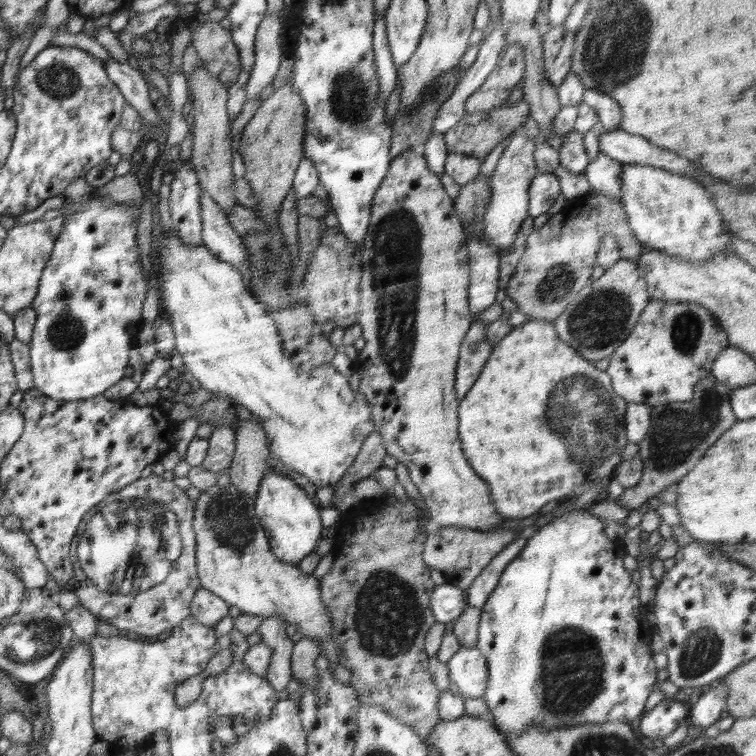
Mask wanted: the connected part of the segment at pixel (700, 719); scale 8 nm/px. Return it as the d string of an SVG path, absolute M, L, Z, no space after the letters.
M726 683L714 684L711 690L700 697L693 706L689 706L688 716L692 726L710 727L721 717L728 701L729 688Z

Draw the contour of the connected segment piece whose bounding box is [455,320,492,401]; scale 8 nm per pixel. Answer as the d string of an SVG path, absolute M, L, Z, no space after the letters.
M480 320L473 321L464 336L455 374L456 400L461 401L468 394L490 357L492 346L486 340L487 334L484 334L488 324Z

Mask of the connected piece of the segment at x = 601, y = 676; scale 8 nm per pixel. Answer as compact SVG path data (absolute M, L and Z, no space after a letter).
M588 508L572 509L556 517L541 522L538 532L528 538L524 550L503 570L498 586L490 594L486 604L481 608L478 625L477 649L487 658L488 680L484 700L488 717L496 729L508 735L520 735L533 727L556 730L570 729L587 723L604 723L607 721L634 722L645 711L647 700L658 682L658 668L653 654L642 632L642 603L639 597L639 586L633 584L631 573L623 565L626 553L616 548L614 540L604 532L605 522L590 514Z

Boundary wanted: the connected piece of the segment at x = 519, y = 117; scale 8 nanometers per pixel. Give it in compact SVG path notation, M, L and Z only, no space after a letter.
M524 99L510 105L506 101L500 107L490 111L465 114L454 125L454 128L445 131L444 142L446 142L446 148L449 152L483 159L499 142L520 134L528 116L530 116L530 106Z

